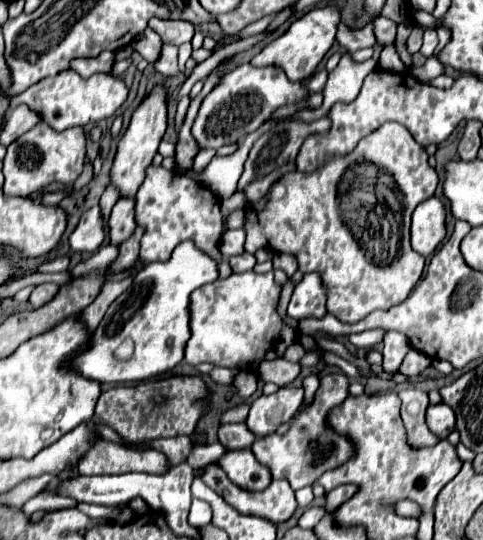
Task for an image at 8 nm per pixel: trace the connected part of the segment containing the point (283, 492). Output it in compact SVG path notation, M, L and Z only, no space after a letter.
M209 462L207 466L203 466L203 472L201 472L199 478L201 478L209 488L213 488L219 496L223 496L223 500L225 500L227 504L231 504L231 506L233 506L237 512L241 512L241 514L263 516L263 518L267 518L267 520L271 520L271 522L275 522L275 524L279 524L279 522L283 522L283 520L291 518L291 514L293 514L295 508L297 508L295 494L293 494L291 484L289 484L287 480L273 480L273 482L271 482L265 490L261 490L261 492L247 492L247 490L235 486L235 484L227 478L227 474L223 474L223 468L221 468L217 462Z

